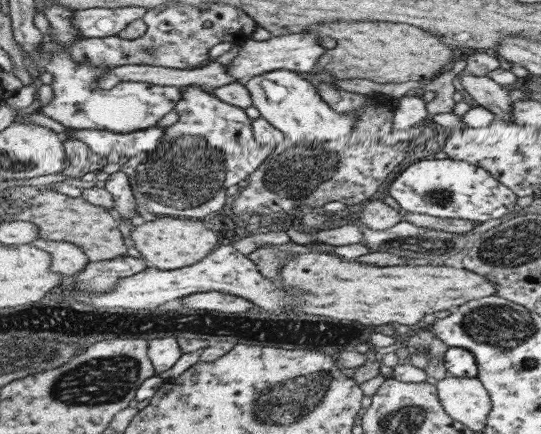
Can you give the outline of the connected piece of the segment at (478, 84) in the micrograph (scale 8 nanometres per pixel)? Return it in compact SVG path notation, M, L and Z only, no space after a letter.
M464 74L462 76L462 87L470 97L478 103L478 106L486 107L496 117L504 121L511 120L512 100L508 94L508 88L502 87L490 77Z

